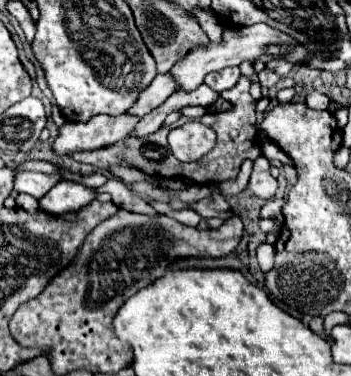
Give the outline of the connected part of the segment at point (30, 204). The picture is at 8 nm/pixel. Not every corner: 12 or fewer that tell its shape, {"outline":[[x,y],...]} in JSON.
{"outline":[[20,193],[16,205],[26,213],[36,215],[40,211],[38,201],[32,195]]}

